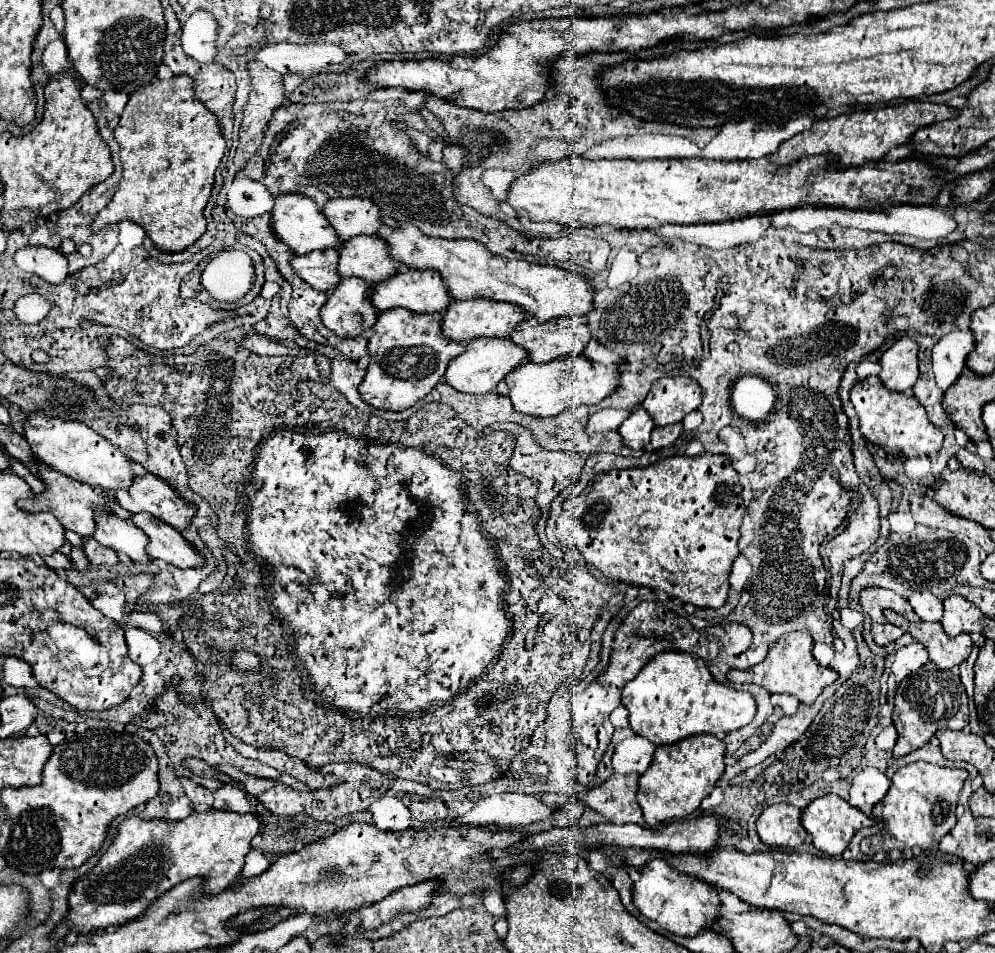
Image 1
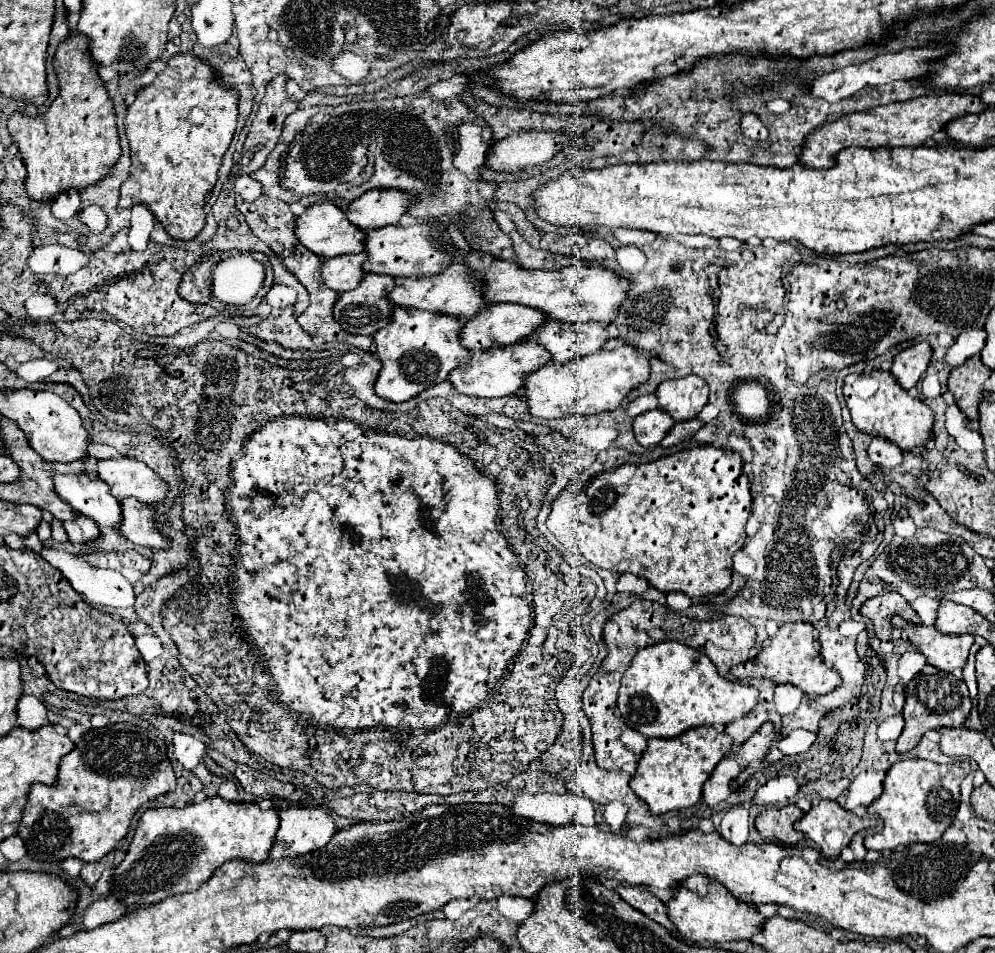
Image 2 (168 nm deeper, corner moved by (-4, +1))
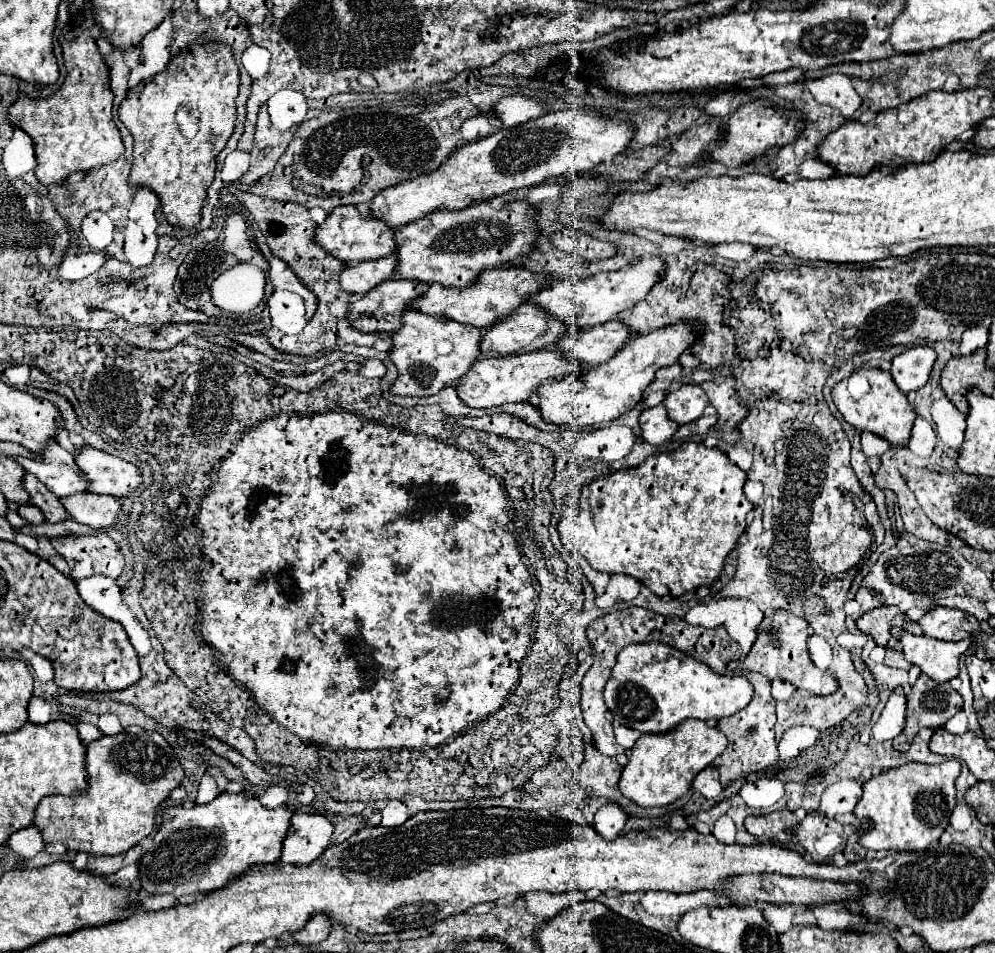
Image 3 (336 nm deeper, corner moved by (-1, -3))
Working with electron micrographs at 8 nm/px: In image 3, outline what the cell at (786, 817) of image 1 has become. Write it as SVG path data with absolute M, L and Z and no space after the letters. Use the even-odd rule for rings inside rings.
M777 810L771 814L761 814L761 816L749 816L745 820L745 828L749 834L767 838L775 844L789 844L791 842L791 832L797 826L797 818L791 810Z

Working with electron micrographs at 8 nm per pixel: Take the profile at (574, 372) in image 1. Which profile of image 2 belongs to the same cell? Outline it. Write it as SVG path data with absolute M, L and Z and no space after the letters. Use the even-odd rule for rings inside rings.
M620 346L614 350L600 350L596 354L590 356L582 356L576 358L572 362L566 362L564 366L560 364L544 364L544 368L538 368L536 372L532 372L532 376L528 376L528 380L524 380L524 390L526 390L526 402L528 402L528 412L536 418L566 418L570 414L600 414L604 410L616 410L620 406L620 402L624 400L624 396L640 386L642 382L646 382L650 376L650 364L648 358L638 356L634 352L632 346Z

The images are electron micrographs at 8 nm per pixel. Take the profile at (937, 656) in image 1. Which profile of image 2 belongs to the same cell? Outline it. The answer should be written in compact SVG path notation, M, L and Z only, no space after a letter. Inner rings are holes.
M894 616L892 624L908 636L908 640L926 656L928 664L932 664L944 672L962 668L968 660L970 646L974 644L972 634L946 636L946 634L938 632L934 626L912 624L900 616Z

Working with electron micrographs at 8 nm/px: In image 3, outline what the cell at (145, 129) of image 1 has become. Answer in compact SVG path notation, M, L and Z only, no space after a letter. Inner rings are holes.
M189 44L183 52L171 58L167 68L149 80L131 88L119 104L119 120L133 134L133 168L129 184L147 186L157 192L163 214L171 226L193 228L199 226L205 192L215 176L215 158L225 148L235 130L235 98L239 88L239 68L227 44ZM187 108L187 118L179 118L179 110Z

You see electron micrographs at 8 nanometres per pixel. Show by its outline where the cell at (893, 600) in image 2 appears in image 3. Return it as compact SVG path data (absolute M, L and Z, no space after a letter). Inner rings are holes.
M881 606L881 608L869 610L857 620L857 628L861 632L869 634L879 646L885 646L885 648L895 648L895 644L897 644L897 640L889 632L893 626L903 628L905 632L911 632L911 634L921 634L921 626L917 622L909 620L895 606Z

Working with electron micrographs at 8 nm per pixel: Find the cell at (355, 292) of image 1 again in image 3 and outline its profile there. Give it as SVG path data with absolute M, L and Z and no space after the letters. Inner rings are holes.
M387 280L369 290L361 300L351 302L349 306L349 322L361 332L397 332L401 326L401 316L405 308L415 300L415 296L423 296L429 290L429 284L421 284L417 280Z

